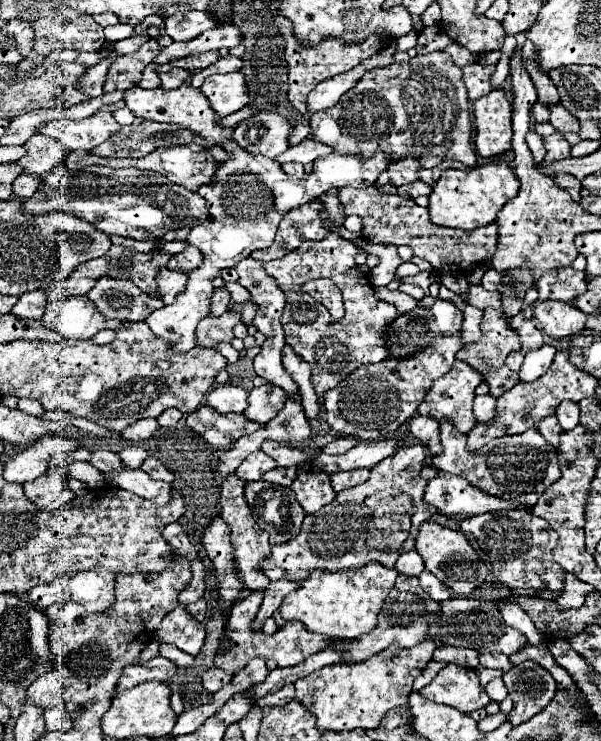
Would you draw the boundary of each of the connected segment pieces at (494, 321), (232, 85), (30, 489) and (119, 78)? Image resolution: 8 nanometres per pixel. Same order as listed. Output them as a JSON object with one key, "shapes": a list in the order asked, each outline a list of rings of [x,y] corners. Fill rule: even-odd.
{"shapes":[[[[493,307],[485,309],[480,328],[482,335],[479,341],[463,346],[457,352],[456,358],[465,361],[467,365],[471,365],[473,369],[479,371],[489,385],[489,394],[497,398],[519,383],[517,373],[513,373],[513,371],[509,371],[509,367],[505,367],[505,359],[511,351],[517,351],[521,347],[521,343],[519,343],[517,333],[513,329],[509,329],[509,325],[503,321],[501,313]],[[501,343],[503,343],[503,347],[501,347]]],[[[241,71],[211,75],[205,79],[199,91],[209,99],[211,109],[219,117],[231,115],[249,103],[249,95],[245,95],[245,77]]],[[[63,463],[61,467],[49,467],[41,477],[25,483],[25,497],[39,509],[55,511],[57,507],[63,507],[75,497],[67,485],[67,467],[69,463]]],[[[149,27],[147,34],[150,39],[147,43],[143,43],[139,51],[113,59],[113,65],[109,67],[107,79],[103,83],[105,93],[117,91],[117,89],[127,91],[141,81],[141,71],[145,69],[145,65],[149,65],[155,59],[157,51],[161,49],[157,45],[157,40],[161,35],[160,30],[157,27]]]]}

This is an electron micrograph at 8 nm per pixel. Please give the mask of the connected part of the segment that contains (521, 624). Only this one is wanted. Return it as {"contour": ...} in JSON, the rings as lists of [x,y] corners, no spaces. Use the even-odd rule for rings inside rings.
{"contour":[[[495,603],[495,605],[499,605],[499,611],[501,611],[505,623],[509,623],[511,627],[517,627],[531,645],[547,643],[545,637],[541,637],[541,633],[535,631],[533,621],[529,619],[529,615],[525,615],[525,611],[521,611],[521,607],[517,607],[513,603]]]}

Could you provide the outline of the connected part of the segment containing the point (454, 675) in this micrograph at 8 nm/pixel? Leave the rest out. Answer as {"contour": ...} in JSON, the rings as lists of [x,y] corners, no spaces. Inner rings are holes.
{"contour":[[[447,663],[447,667],[419,693],[433,703],[451,705],[463,713],[483,709],[491,701],[479,683],[479,675],[473,669],[455,663]]]}

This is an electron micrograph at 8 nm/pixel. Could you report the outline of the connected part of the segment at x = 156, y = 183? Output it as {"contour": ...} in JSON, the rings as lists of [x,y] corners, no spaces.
{"contour":[[[65,163],[57,165],[41,183],[41,187],[35,191],[33,197],[29,197],[23,203],[27,213],[33,215],[41,215],[47,211],[65,211],[69,215],[77,215],[89,223],[93,223],[97,229],[101,229],[107,235],[121,235],[121,237],[131,237],[131,239],[151,239],[157,241],[161,239],[169,229],[181,229],[181,227],[197,227],[203,221],[209,219],[209,211],[205,205],[205,199],[199,193],[193,193],[185,187],[173,185],[169,183],[163,175],[155,175],[155,177],[133,177],[133,179],[123,179],[123,177],[115,177],[111,167],[103,167],[103,165],[89,165],[83,167],[79,171],[71,171],[65,167]]]}

